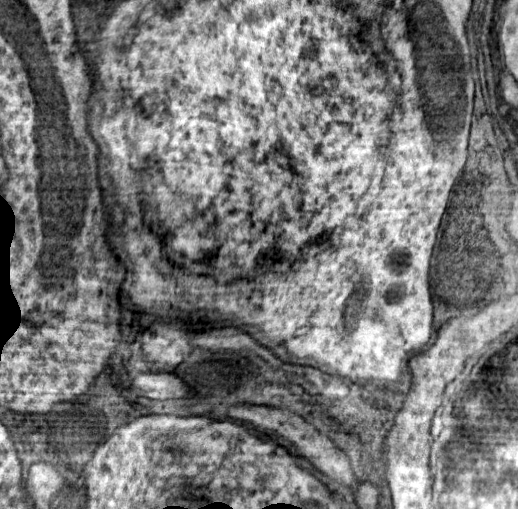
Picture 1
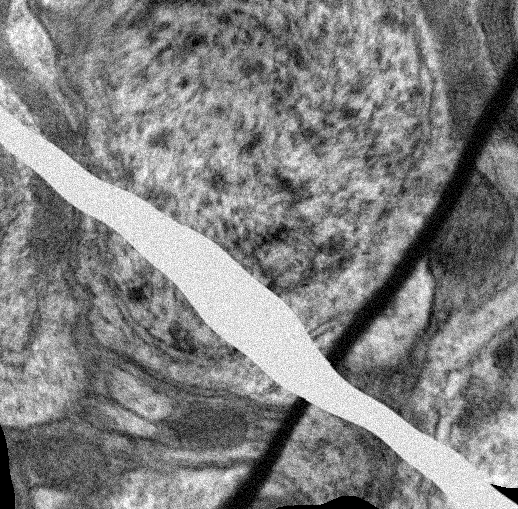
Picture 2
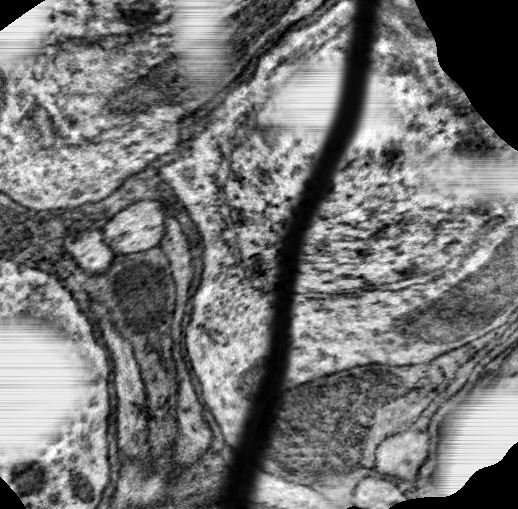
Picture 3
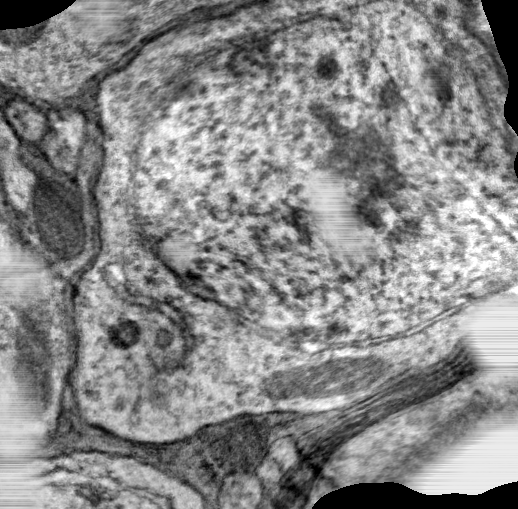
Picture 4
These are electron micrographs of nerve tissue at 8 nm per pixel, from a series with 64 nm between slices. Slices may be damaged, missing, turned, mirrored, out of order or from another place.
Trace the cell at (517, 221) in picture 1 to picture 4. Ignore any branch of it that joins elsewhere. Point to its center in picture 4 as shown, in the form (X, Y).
(280, 458)

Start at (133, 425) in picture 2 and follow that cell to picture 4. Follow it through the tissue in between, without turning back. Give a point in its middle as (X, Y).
(27, 123)

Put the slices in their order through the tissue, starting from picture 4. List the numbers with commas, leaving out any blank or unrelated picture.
4, 2, 3, 1

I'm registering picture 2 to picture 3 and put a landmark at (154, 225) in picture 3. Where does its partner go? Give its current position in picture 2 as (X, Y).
(156, 390)

